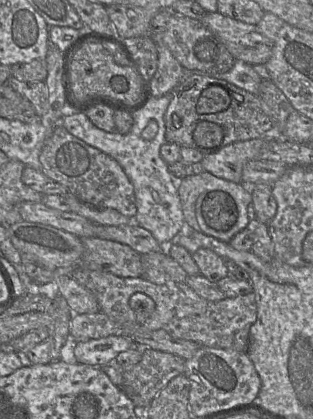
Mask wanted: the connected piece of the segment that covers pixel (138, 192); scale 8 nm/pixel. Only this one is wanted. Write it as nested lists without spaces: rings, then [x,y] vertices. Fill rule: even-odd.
[[[171,93],[160,97],[151,96],[142,108],[132,113],[133,124],[127,134],[105,132],[97,128],[84,112],[67,110],[59,124],[73,136],[118,162],[133,186],[136,204],[136,214],[133,222],[148,230],[161,245],[175,242],[178,235],[188,227],[183,218],[177,192],[177,181],[170,174],[168,165],[160,155],[160,147],[166,142],[164,114],[170,100]],[[149,123],[156,124],[157,133],[153,139],[145,140],[141,133]]]

